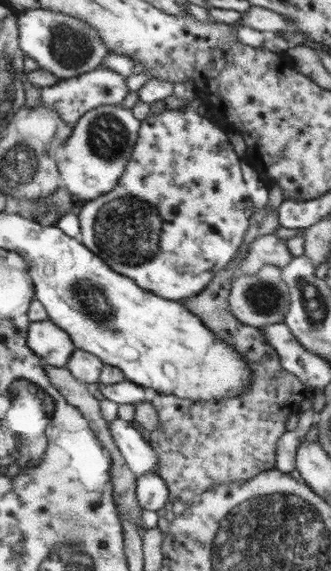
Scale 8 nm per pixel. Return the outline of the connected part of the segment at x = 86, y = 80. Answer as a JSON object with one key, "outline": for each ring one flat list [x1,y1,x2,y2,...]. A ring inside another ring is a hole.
{"outline":[[100,65,92,72,68,80,64,79,56,86,44,88,43,100,46,104,56,107,66,122,76,126,86,114,102,105,123,104,130,96,130,91,129,79,126,75,120,74,120,71,108,65]]}

